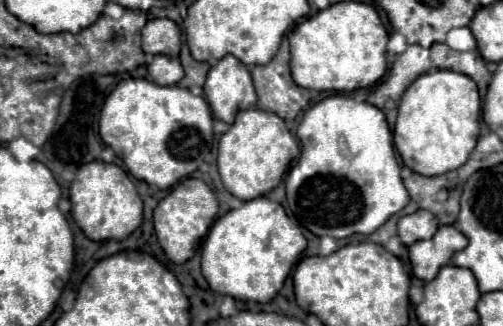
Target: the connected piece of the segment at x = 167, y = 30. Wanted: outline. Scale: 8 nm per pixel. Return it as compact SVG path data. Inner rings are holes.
M153 18L141 30L141 46L147 54L165 54L165 56L179 56L181 46L181 32L177 24L169 18Z

